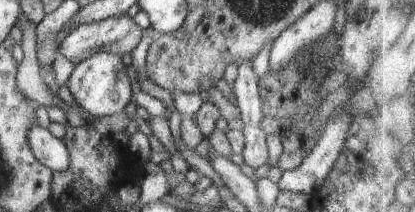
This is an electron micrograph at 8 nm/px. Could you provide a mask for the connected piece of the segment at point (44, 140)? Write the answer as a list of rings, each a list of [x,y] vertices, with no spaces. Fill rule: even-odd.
[[[37,118],[33,119],[27,137],[31,152],[39,163],[51,169],[52,173],[66,172],[70,159],[65,143],[56,139],[48,129],[41,127]]]

